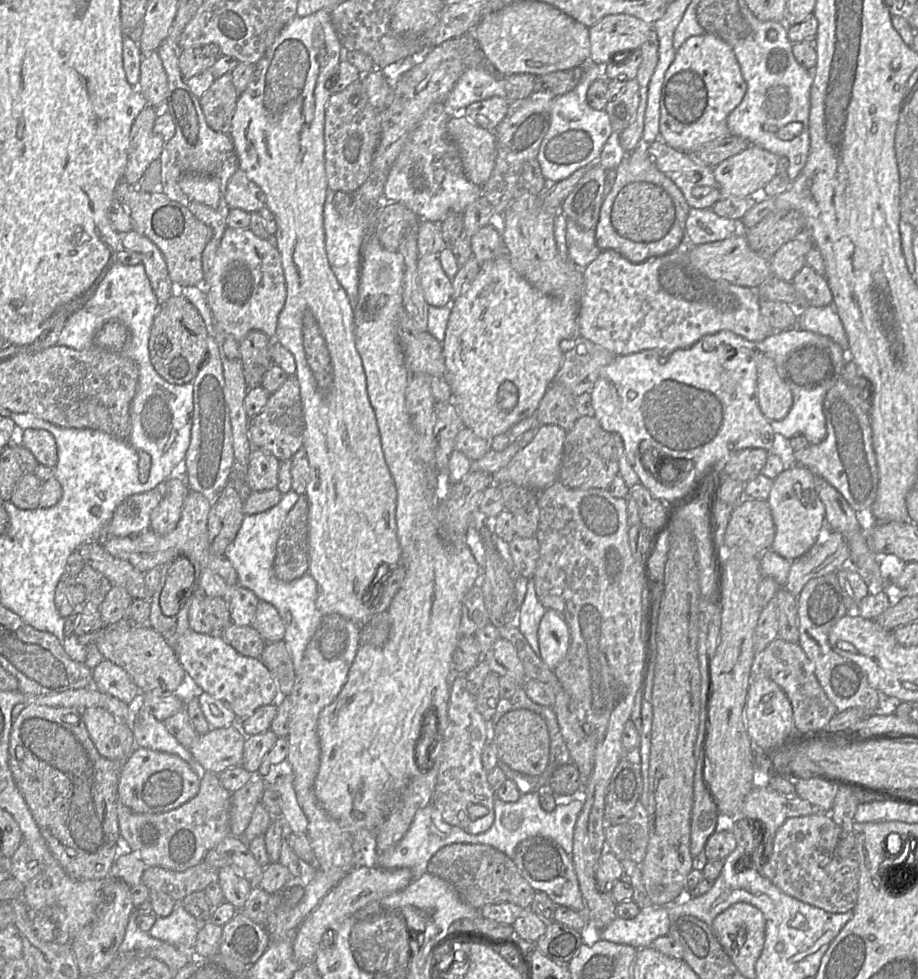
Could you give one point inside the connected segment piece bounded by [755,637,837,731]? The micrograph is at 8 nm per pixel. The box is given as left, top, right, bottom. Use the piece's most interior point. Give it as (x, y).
(785, 663)

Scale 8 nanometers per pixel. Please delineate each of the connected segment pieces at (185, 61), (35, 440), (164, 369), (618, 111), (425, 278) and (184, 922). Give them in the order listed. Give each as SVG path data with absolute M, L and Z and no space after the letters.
M206 44L179 51L179 68L185 79L205 70L211 70L214 63L223 56L217 44Z
M25 429L18 432L14 443L27 448L39 464L56 466L58 461L56 441L49 432L39 429Z
M177 291L158 307L151 328L148 348L155 371L167 382L186 384L196 377L207 351L209 336L197 308Z
M637 79L609 81L609 99L605 111L615 132L623 132L635 120L640 104L640 86Z
M439 254L419 257L418 275L425 300L430 306L451 305L453 301L452 281L442 268Z
M178 902L169 916L157 917L148 933L153 938L175 946L179 952L192 959L196 955L197 934L206 922L197 920Z

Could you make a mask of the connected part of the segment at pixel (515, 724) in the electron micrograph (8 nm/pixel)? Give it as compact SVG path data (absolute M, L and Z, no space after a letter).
M527 709L511 710L495 725L494 744L498 759L511 769L530 776L540 775L548 765L550 736L545 720Z

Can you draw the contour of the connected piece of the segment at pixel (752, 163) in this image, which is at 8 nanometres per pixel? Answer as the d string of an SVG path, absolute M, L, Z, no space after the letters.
M749 145L740 153L720 162L713 174L720 186L722 197L759 196L763 188L777 174L779 156L756 145Z

